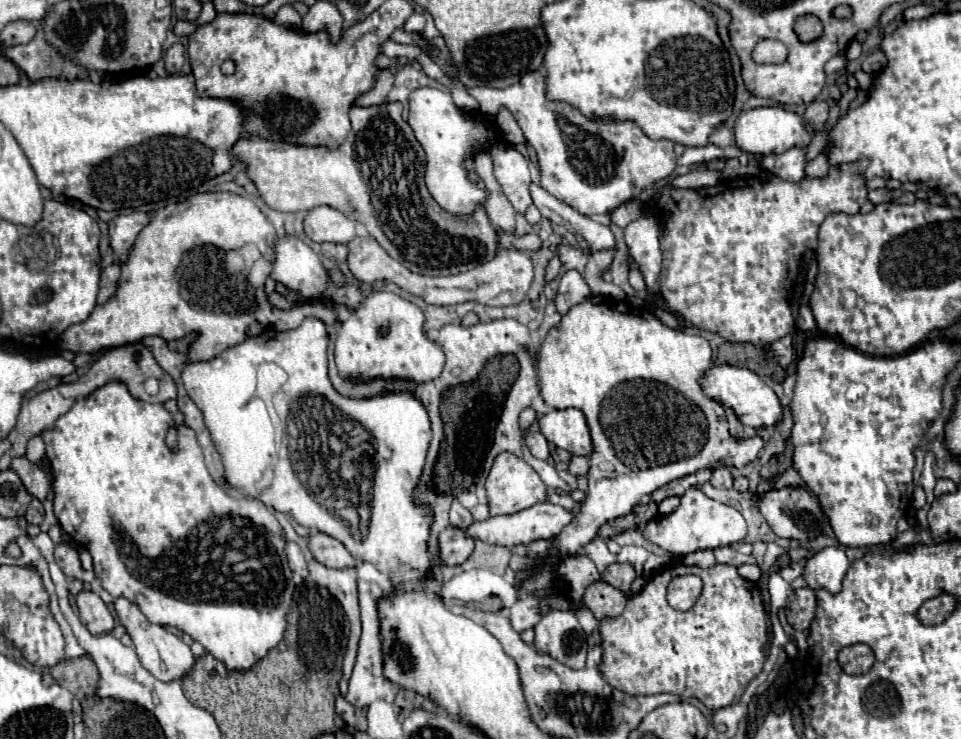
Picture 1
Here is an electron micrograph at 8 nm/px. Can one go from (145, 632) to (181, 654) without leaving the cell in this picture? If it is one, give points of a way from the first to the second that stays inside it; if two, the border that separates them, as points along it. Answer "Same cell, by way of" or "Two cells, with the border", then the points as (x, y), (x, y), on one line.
Same cell, by way of (162, 645)

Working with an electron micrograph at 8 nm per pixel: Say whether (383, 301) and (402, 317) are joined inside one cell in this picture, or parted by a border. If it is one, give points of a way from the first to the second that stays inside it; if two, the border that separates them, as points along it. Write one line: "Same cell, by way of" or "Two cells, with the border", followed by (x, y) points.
Same cell, by way of (395, 305)

